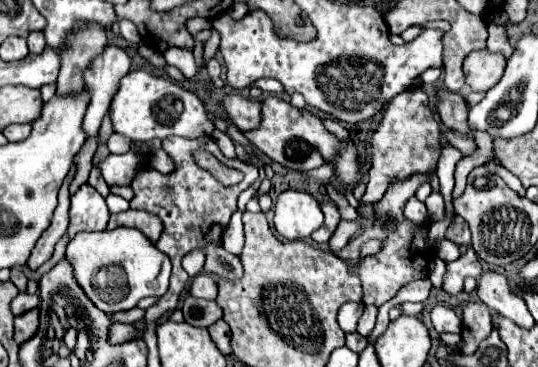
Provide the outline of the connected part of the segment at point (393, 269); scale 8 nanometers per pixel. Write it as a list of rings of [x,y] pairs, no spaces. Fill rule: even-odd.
[[[375,216],[373,226],[365,228],[359,236],[351,238],[351,242],[337,254],[341,260],[347,260],[347,264],[351,264],[351,272],[355,272],[361,278],[363,284],[363,304],[373,304],[373,306],[381,306],[385,302],[389,302],[405,284],[413,282],[413,280],[421,280],[429,276],[429,260],[433,254],[433,248],[427,244],[427,232],[429,232],[429,224],[425,226],[417,226],[411,224],[411,220],[403,220],[397,224],[397,228],[393,232],[387,232],[387,228],[383,228],[383,224],[391,224],[393,220],[389,216]],[[369,238],[377,238],[385,244],[385,248],[377,254],[377,256],[367,256],[367,258],[359,258],[359,248],[365,240]]]

